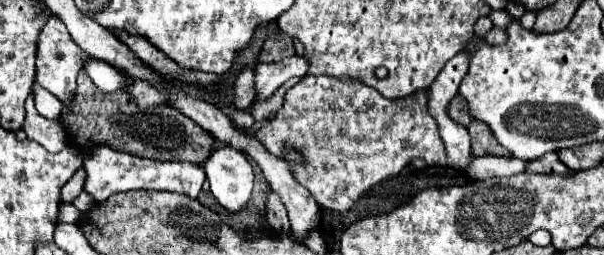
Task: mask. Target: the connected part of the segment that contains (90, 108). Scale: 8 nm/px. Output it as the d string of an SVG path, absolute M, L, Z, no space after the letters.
M84 71L78 75L78 89L72 105L62 109L60 123L64 125L70 141L80 149L108 143L114 149L136 153L138 157L156 161L190 161L196 165L202 165L206 157L210 157L210 153L216 149L214 137L206 133L198 123L190 121L190 117L186 117L182 111L170 105L140 111L124 91L98 91Z

